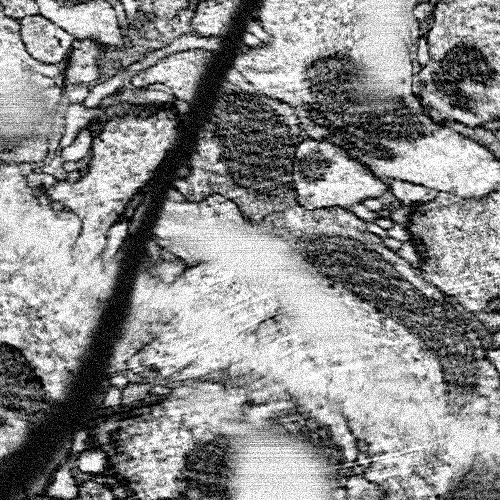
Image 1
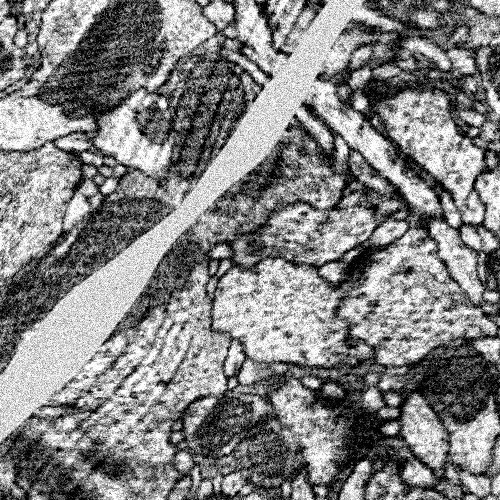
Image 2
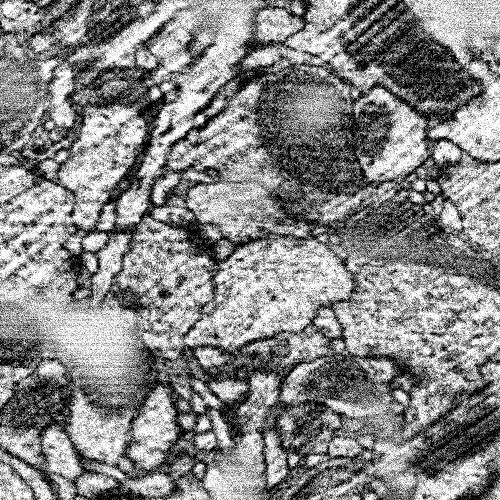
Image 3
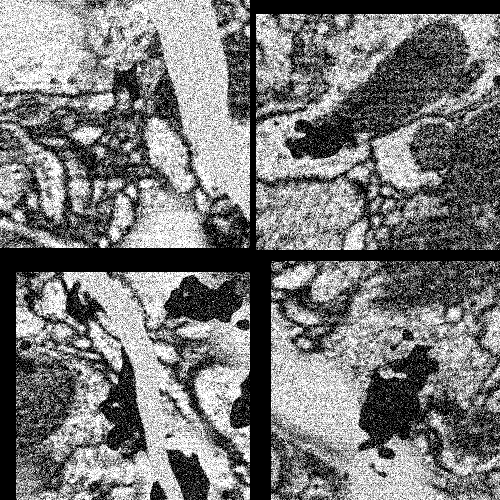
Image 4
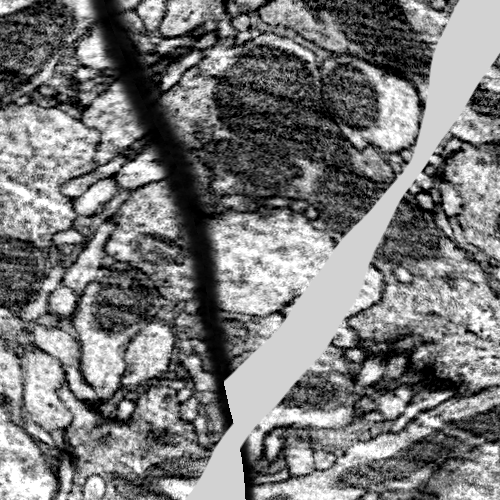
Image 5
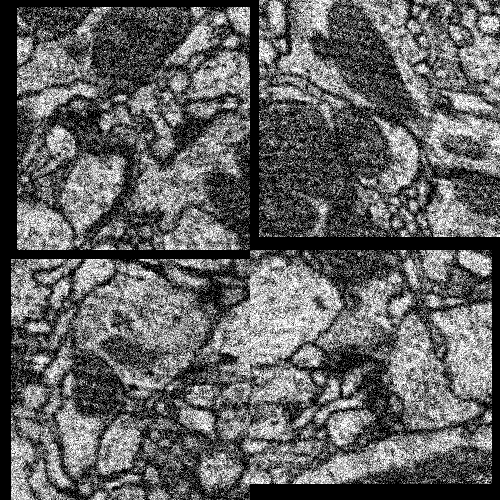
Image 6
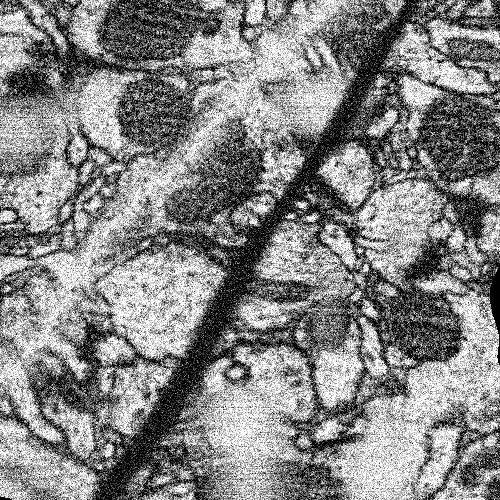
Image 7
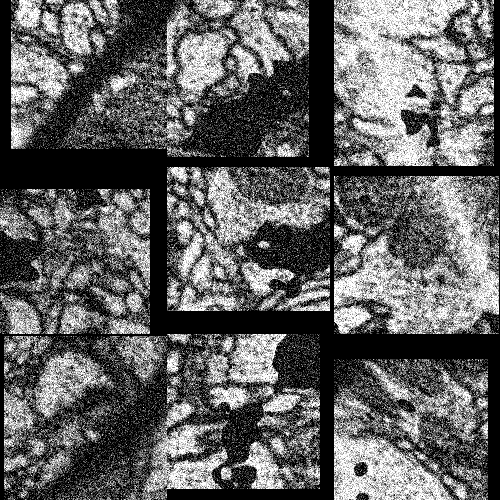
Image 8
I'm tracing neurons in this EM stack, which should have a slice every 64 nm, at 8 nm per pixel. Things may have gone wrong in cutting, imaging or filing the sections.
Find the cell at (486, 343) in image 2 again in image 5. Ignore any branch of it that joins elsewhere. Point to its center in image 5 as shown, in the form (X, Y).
(61, 302)

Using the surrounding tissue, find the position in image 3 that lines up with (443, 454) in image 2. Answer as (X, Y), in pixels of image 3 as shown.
(129, 461)

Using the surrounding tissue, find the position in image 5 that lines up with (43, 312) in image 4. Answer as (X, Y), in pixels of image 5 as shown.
(261, 2)

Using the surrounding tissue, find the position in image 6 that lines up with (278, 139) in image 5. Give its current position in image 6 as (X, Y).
(298, 182)

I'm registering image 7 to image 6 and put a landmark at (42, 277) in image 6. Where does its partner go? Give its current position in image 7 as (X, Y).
(376, 246)

